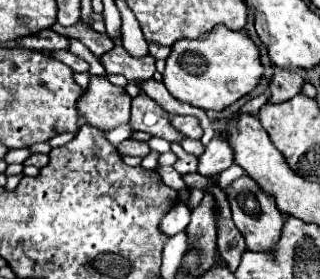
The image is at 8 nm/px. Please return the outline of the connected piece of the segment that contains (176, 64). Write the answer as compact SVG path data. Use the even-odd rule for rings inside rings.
M215 25L211 33L197 39L179 39L171 47L163 83L169 93L203 111L223 111L243 95L249 95L263 75L259 61L259 47L247 37L245 31L231 31L223 25Z

